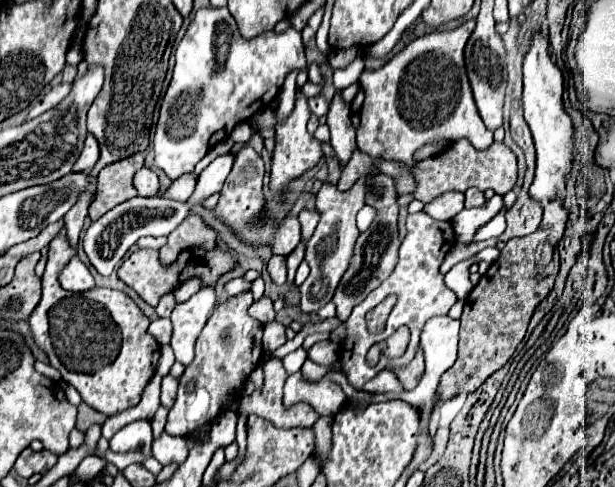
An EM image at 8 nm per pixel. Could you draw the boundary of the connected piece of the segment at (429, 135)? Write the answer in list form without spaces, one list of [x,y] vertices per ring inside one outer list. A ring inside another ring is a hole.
[[[467,20],[455,30],[441,30],[415,38],[399,54],[395,54],[385,66],[377,70],[363,70],[359,76],[359,92],[351,102],[351,122],[357,130],[357,148],[365,154],[371,154],[373,158],[395,160],[405,164],[403,172],[397,178],[399,196],[413,192],[417,186],[413,176],[413,168],[417,160],[413,158],[413,154],[419,148],[427,144],[439,144],[443,140],[455,142],[459,138],[467,138],[471,144],[475,144],[477,150],[487,150],[493,144],[493,132],[485,128],[477,112],[477,106],[473,102],[465,60],[463,60],[463,50],[473,28],[475,28],[475,20]]]

